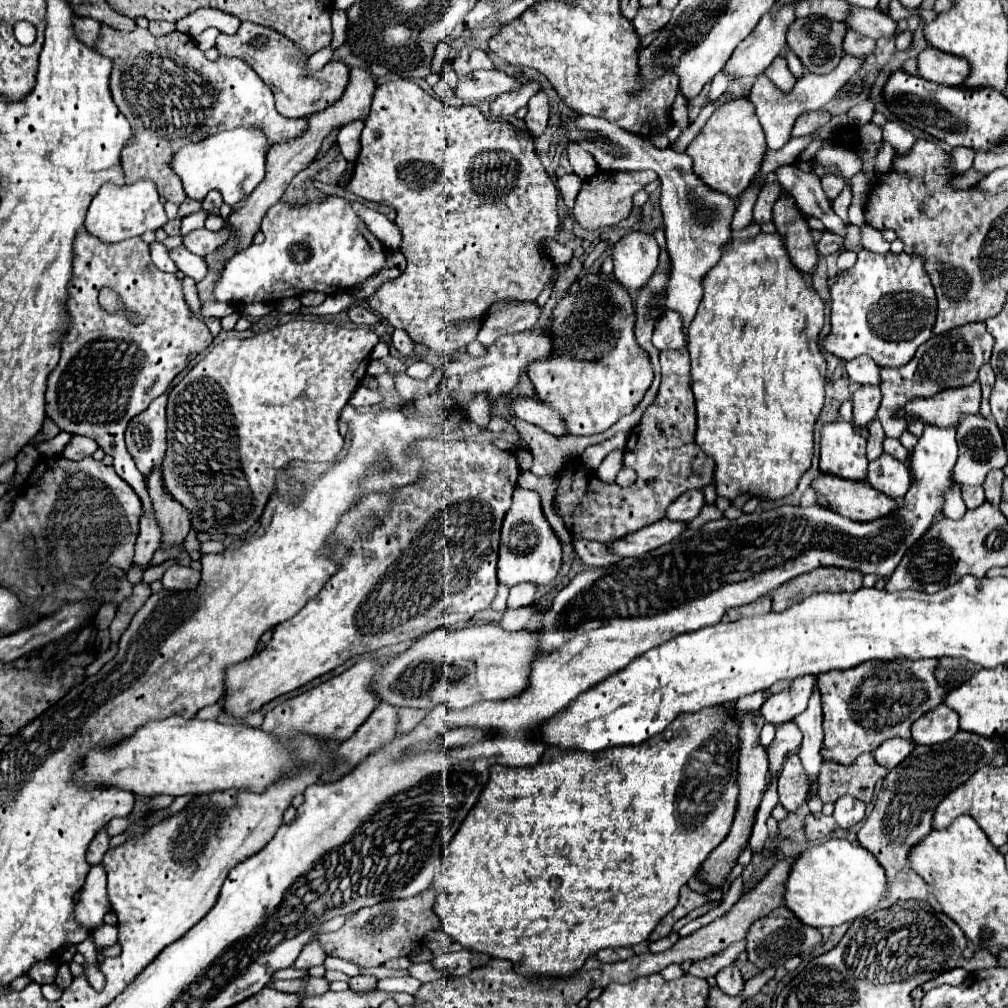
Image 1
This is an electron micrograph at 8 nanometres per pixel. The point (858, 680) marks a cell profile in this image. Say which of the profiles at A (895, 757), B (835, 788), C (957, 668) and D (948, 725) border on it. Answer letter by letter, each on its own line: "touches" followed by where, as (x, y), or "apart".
A: touches (892, 738)
B: touches (845, 765)
C: touches (936, 680)
D: touches (921, 716)

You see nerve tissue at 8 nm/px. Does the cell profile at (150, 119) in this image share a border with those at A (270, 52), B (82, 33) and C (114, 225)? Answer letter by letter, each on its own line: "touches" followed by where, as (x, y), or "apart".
A: touches (265, 84)
B: touches (97, 35)
C: touches (146, 179)

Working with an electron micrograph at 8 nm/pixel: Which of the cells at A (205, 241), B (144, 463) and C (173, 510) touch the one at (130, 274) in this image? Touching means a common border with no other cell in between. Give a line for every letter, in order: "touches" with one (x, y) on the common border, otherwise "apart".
A: apart
B: touches (125, 431)
C: touches (149, 493)

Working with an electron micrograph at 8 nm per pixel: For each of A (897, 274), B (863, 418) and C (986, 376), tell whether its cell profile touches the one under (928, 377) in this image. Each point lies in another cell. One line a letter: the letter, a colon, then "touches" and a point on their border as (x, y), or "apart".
A: touches (912, 358)
B: touches (880, 402)
C: touches (980, 368)

